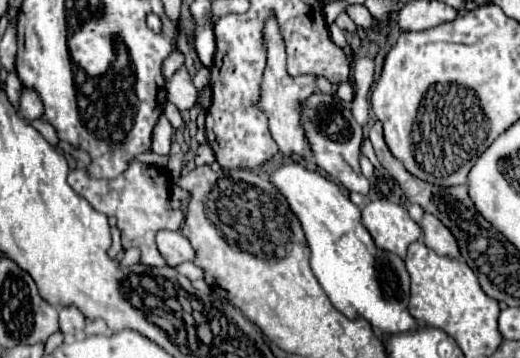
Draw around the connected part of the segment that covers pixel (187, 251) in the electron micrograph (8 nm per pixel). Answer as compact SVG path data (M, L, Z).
M162 230L156 234L156 244L158 244L160 254L172 268L176 268L178 264L182 264L186 260L194 262L194 258L196 258L196 252L194 252L190 240L182 232Z

